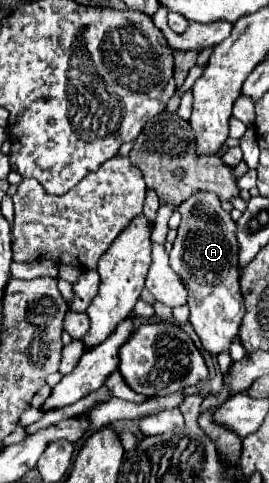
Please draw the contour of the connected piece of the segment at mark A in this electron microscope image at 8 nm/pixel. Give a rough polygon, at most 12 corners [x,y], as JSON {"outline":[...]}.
{"outline":[[219,196],[179,204],[171,268],[211,354],[245,316],[237,226]]}

